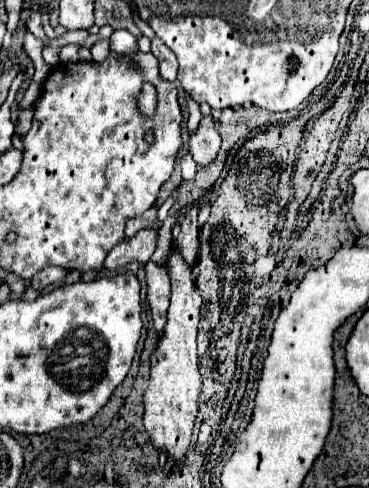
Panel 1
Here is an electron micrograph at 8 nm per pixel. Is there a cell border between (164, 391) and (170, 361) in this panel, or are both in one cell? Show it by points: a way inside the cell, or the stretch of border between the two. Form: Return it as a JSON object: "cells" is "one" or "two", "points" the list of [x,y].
{"cells":"one","points":[[162,377]]}

